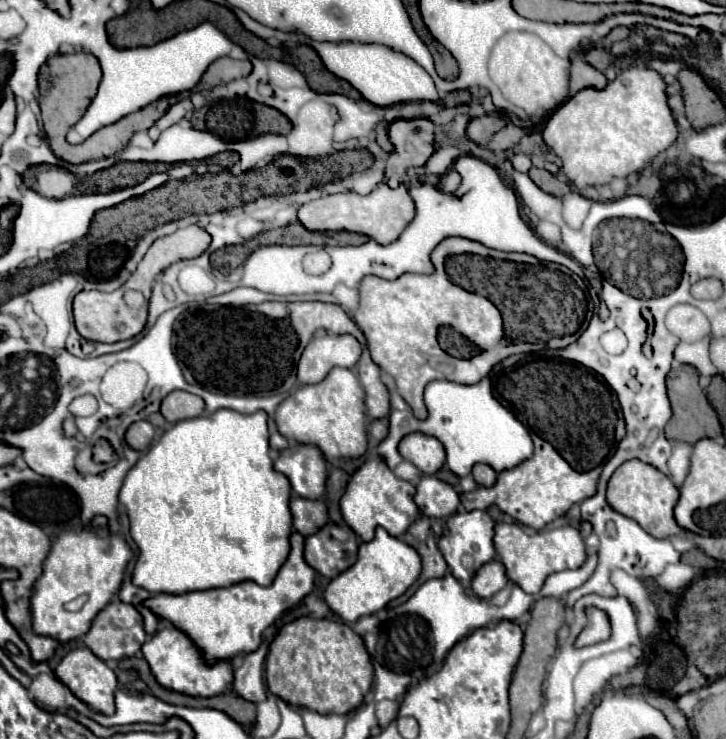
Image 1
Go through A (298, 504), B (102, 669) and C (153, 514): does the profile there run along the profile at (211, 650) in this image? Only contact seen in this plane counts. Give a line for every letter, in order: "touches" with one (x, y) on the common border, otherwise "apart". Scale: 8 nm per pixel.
A: touches (299, 532)
B: apart
C: touches (234, 583)

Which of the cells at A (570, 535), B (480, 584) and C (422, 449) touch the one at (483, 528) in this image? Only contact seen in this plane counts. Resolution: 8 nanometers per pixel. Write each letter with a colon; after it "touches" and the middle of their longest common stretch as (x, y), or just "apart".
A: touches (493, 540)
B: touches (479, 568)
C: apart

